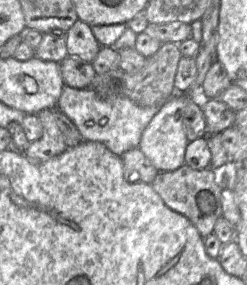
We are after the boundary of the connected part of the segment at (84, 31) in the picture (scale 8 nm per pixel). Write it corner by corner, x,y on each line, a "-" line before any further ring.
78,19
67,31
67,53
73,58
92,62
97,56
101,45
95,38
89,24

